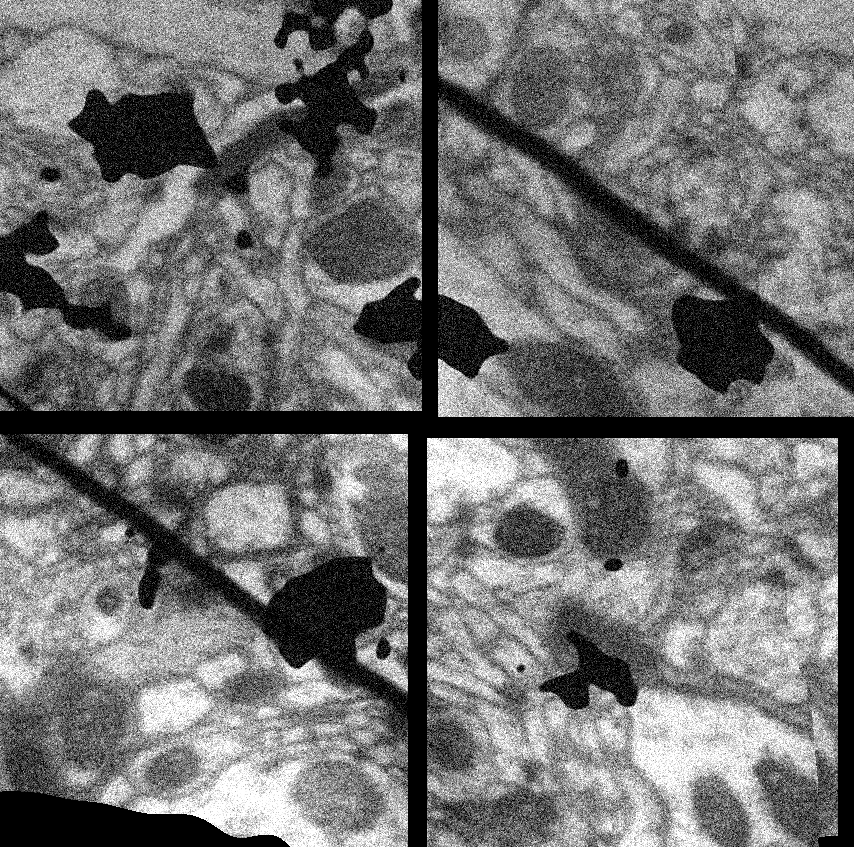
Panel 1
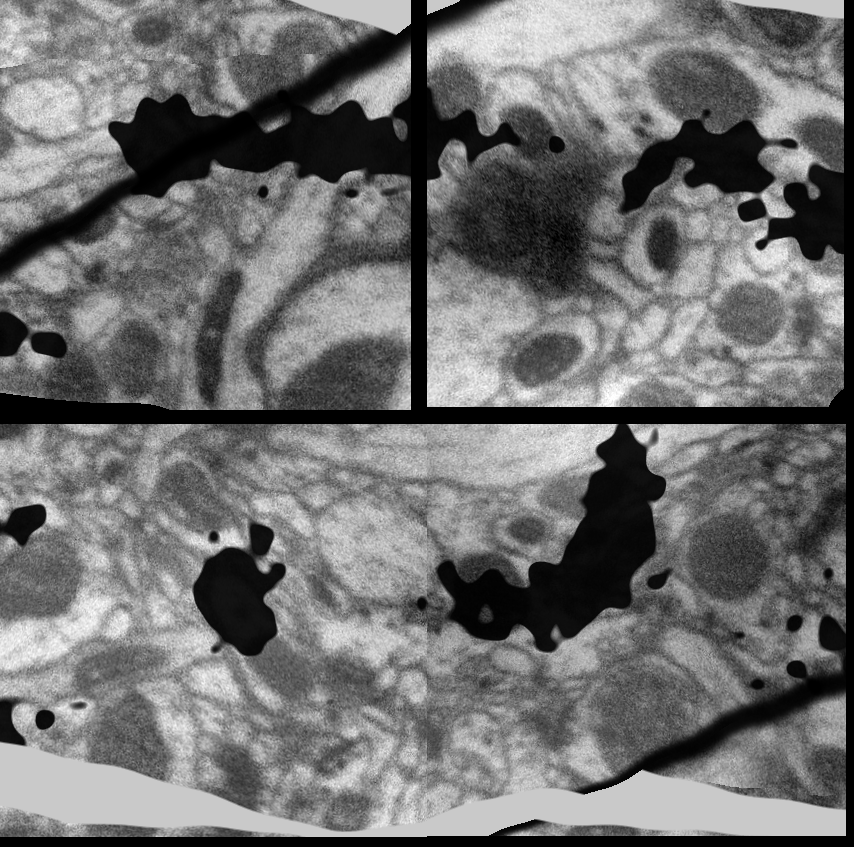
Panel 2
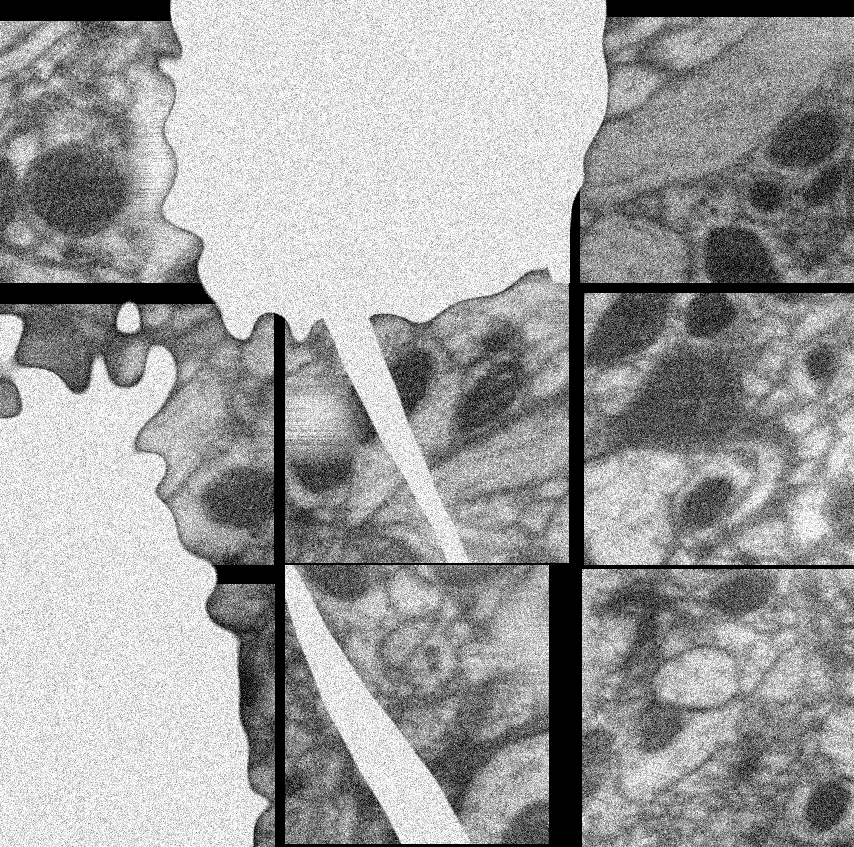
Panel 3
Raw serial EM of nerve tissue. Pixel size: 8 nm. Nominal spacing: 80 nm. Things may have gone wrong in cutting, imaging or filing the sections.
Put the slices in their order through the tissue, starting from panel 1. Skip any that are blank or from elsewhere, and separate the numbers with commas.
1, 3, 2

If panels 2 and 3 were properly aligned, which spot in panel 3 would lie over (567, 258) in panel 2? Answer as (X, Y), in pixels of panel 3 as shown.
(724, 402)

